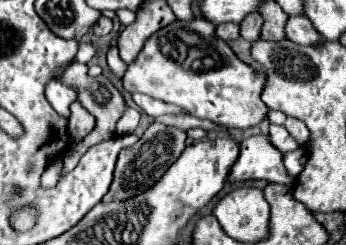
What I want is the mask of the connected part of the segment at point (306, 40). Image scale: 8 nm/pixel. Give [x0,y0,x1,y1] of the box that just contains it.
[285,16,323,46]

